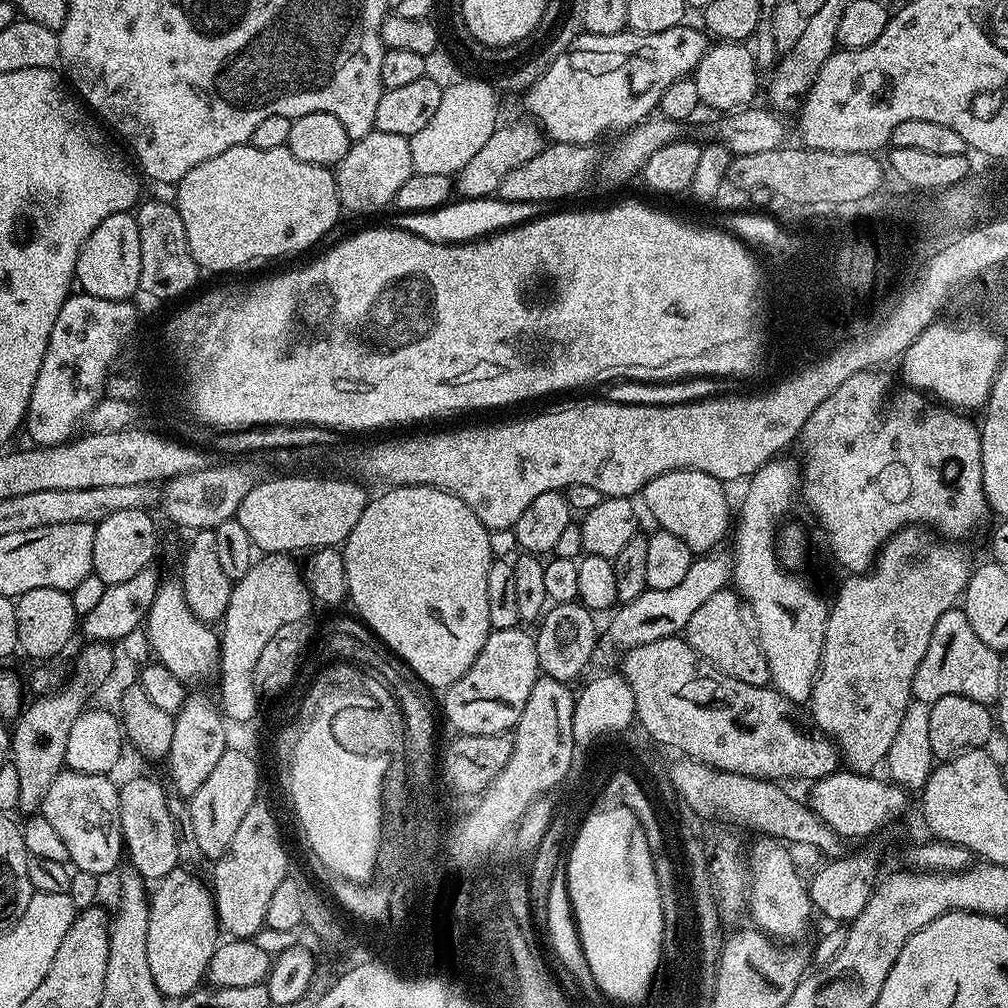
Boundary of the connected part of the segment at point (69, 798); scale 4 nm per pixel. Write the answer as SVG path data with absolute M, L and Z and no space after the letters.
M62 770L50 782L42 805L42 814L50 826L66 842L66 850L71 867L78 872L107 877L107 872L115 873L121 867L125 855L124 839L120 829L120 807L117 781L108 780L107 775L82 774Z

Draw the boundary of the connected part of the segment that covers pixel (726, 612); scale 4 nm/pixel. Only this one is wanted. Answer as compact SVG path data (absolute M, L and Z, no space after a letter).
M735 591L719 592L690 617L690 622L684 627L683 635L688 645L703 660L708 660L718 670L730 674L730 678L738 678L738 682L750 682L750 686L765 686L772 679L770 666L764 652L760 649L753 629L748 629L744 614L746 615L746 612L742 607L742 600Z

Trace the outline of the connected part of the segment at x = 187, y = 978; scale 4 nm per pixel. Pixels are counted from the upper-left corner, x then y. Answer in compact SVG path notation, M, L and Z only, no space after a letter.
M181 866L170 870L170 874L166 874L166 878L162 878L150 892L146 958L150 962L154 986L158 986L166 998L183 998L201 987L218 943L212 889L186 868Z

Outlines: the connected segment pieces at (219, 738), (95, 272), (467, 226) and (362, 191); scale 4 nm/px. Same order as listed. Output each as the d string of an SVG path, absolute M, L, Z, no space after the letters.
M193 691L184 700L184 705L174 714L175 720L173 738L166 755L168 776L172 779L170 788L177 797L190 798L206 782L206 777L214 771L218 758L230 747L230 740L224 733L225 717L218 707L217 701L212 700L204 692Z
M131 211L110 214L90 234L82 246L76 263L75 283L94 298L131 301L132 295L140 292L140 271L142 270L142 246L138 242L138 226Z
M499 196L455 200L432 211L397 213L396 218L389 220L388 226L439 244L468 243L470 240L483 239L487 235L493 235L506 228L528 223L528 221L543 215L544 212L541 204L506 202Z
M368 132L361 140L352 141L346 158L335 165L334 175L340 207L348 212L380 212L396 199L398 190L412 176L410 139L402 134Z

